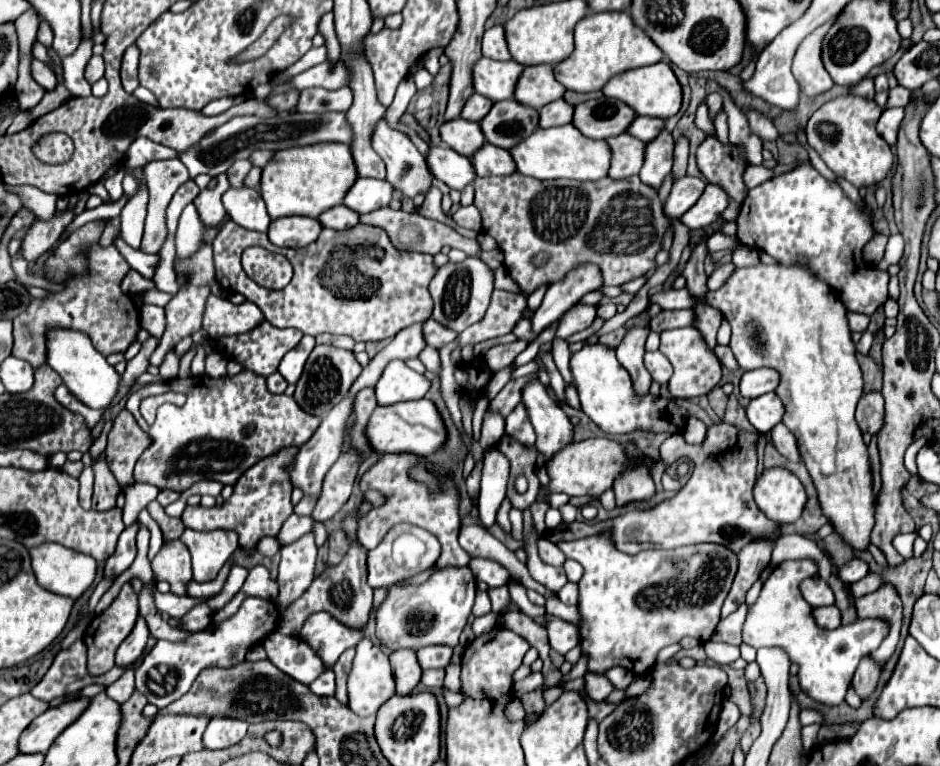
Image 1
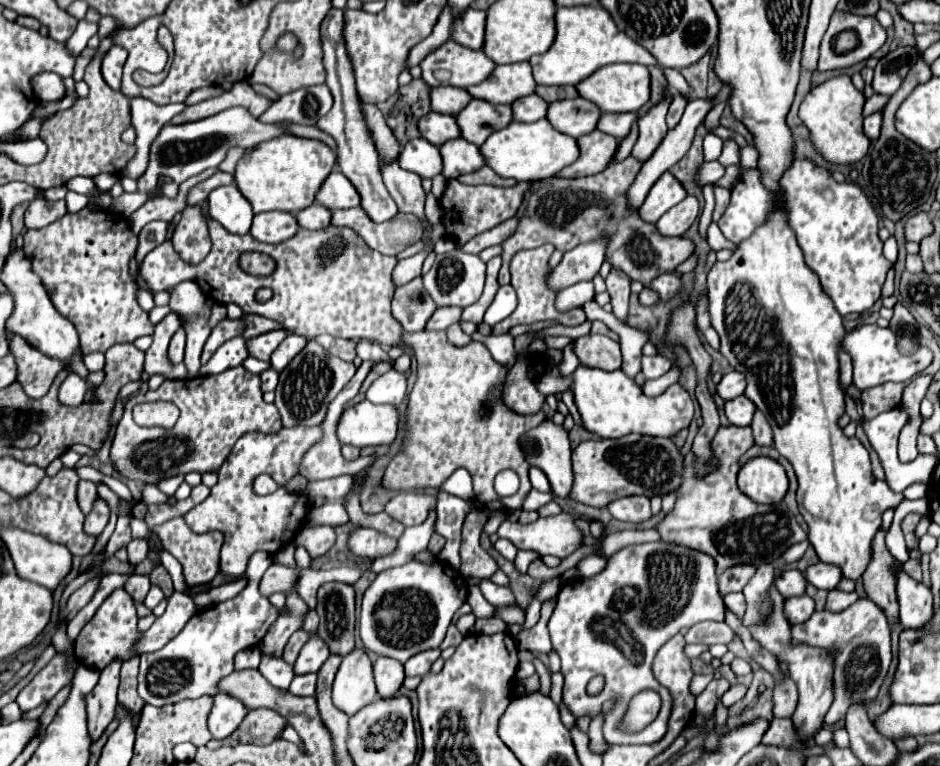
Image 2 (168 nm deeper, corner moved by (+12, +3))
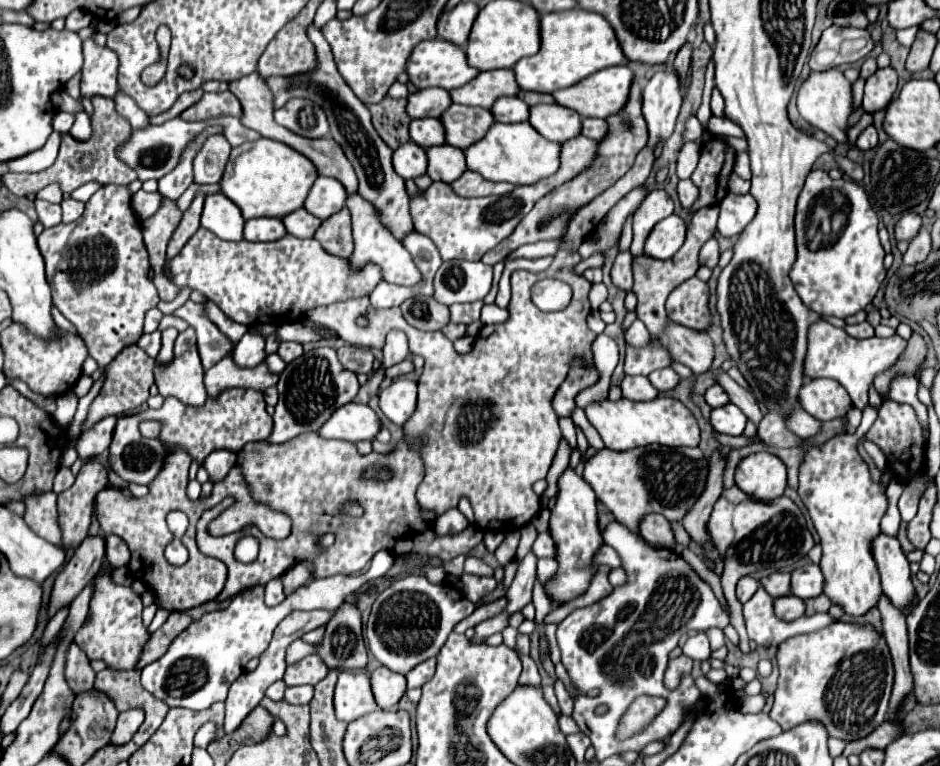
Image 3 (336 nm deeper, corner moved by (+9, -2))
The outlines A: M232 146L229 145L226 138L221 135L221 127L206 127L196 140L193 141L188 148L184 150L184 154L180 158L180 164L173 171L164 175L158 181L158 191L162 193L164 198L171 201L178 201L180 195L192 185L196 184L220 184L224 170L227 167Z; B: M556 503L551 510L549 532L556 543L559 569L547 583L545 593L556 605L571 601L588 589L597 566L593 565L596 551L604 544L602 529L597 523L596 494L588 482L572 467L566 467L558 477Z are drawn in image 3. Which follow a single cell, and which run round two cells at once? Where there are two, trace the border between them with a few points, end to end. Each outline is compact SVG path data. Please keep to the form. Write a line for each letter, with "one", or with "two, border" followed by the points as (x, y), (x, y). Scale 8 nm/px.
A: two, border (220, 134), (214, 133), (208, 136), (193, 156), (192, 176), (194, 182)
B: one

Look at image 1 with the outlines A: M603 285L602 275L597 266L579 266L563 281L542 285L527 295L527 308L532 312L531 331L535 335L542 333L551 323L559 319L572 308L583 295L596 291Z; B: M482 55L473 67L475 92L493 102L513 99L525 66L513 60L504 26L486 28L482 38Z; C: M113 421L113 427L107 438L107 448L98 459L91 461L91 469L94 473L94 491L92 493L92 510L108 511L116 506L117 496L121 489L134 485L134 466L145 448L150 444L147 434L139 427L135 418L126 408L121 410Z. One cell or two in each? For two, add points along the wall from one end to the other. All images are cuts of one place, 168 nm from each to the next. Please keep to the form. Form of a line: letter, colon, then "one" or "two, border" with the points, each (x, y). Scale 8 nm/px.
A: two, border (549, 286), (542, 299), (533, 312)
B: two, border (483, 57), (495, 60), (512, 60)
C: two, border (106, 450), (105, 459), (108, 469), (120, 489)

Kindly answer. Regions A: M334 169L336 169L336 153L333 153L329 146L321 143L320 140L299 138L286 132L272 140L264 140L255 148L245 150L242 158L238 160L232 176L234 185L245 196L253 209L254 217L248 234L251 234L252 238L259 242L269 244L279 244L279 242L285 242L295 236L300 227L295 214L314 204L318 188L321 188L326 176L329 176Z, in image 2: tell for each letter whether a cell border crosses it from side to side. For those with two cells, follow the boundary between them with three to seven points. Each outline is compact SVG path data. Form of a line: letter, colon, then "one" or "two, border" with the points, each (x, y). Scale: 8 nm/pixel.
A: two, border (254, 214), (277, 209), (288, 211), (294, 215)

